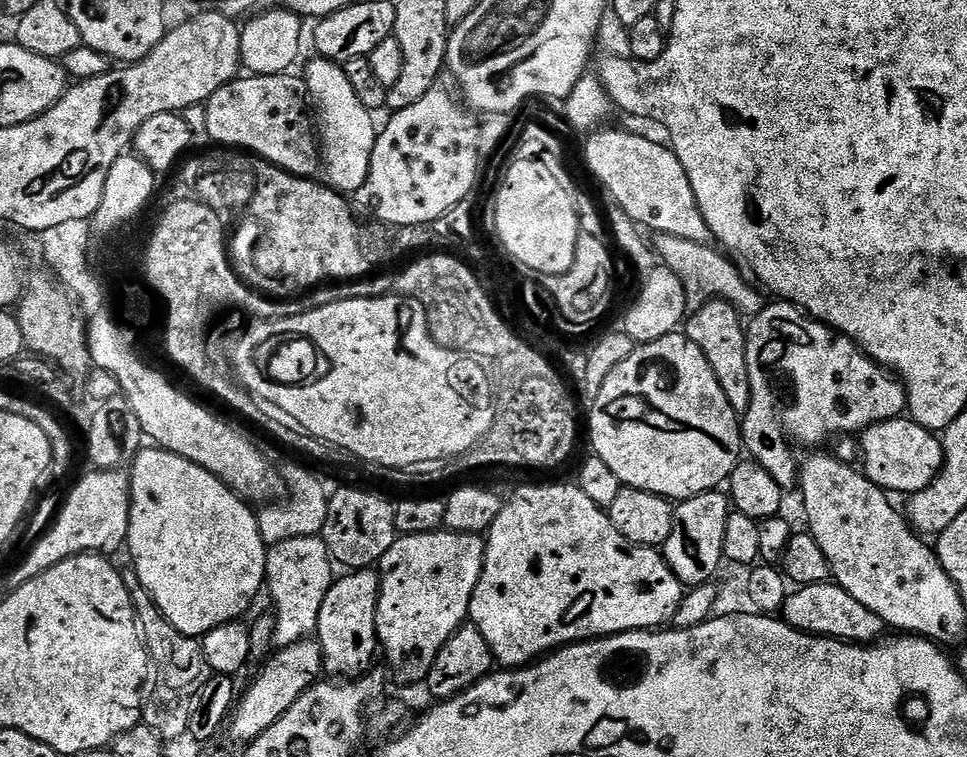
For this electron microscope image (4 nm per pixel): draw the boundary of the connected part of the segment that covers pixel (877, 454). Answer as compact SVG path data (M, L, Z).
M911 418L880 420L859 433L858 441L859 463L864 476L889 494L911 494L926 490L926 486L930 486L930 482L934 482L934 478L939 476L944 465L941 437Z

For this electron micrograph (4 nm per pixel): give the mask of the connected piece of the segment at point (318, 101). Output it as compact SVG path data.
M313 57L312 61L307 64L305 72L302 72L302 79L307 86L321 155L321 165L324 174L328 176L326 177L327 183L342 194L355 194L366 182L369 174L371 156L378 135L378 126L374 124L375 117L356 97L350 82L347 81L343 67L339 63L324 57Z

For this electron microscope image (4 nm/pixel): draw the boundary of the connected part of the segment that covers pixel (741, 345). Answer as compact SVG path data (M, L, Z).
M712 300L687 317L686 335L706 354L706 362L710 362L710 370L714 370L714 378L718 378L718 386L722 386L732 409L738 414L745 412L750 406L750 374L746 370L746 328L741 313L727 300Z

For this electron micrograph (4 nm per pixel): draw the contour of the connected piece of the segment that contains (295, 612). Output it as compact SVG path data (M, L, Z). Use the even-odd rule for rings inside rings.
M323 537L290 538L269 547L265 581L276 608L273 643L277 647L296 644L315 633L318 611L334 583L332 568L334 564Z

